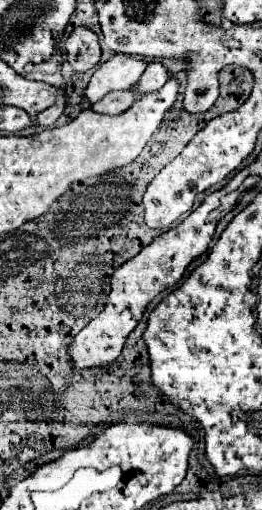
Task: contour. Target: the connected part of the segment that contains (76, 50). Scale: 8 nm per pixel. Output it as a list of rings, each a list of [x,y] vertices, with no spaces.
[[[75,27],[67,39],[67,61],[79,73],[89,71],[101,59],[99,39],[87,27]]]

